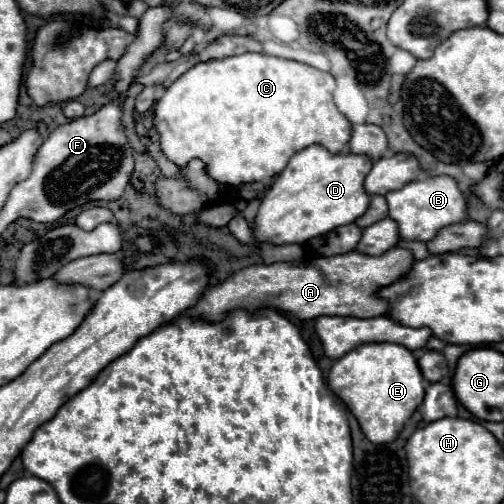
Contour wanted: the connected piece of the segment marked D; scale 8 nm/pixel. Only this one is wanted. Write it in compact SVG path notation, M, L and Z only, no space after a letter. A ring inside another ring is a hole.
M310 145L296 153L260 201L254 227L256 243L304 243L312 237L330 233L336 227L354 223L368 211L370 195L364 191L364 179L372 169L372 163L374 161L368 155L334 155L322 145Z

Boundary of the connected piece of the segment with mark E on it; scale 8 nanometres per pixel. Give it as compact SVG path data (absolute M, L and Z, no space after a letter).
M366 343L352 349L332 365L328 387L346 403L374 445L394 441L424 399L424 377L414 355L396 343Z

